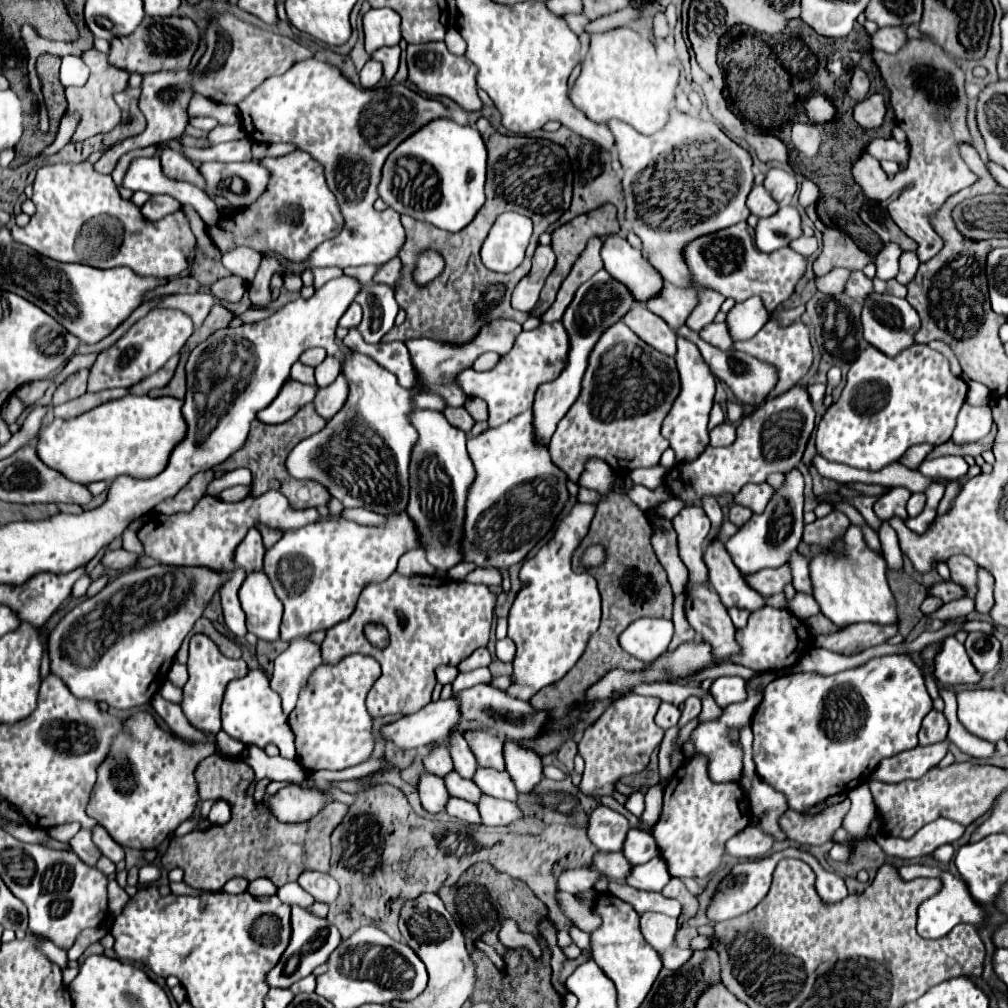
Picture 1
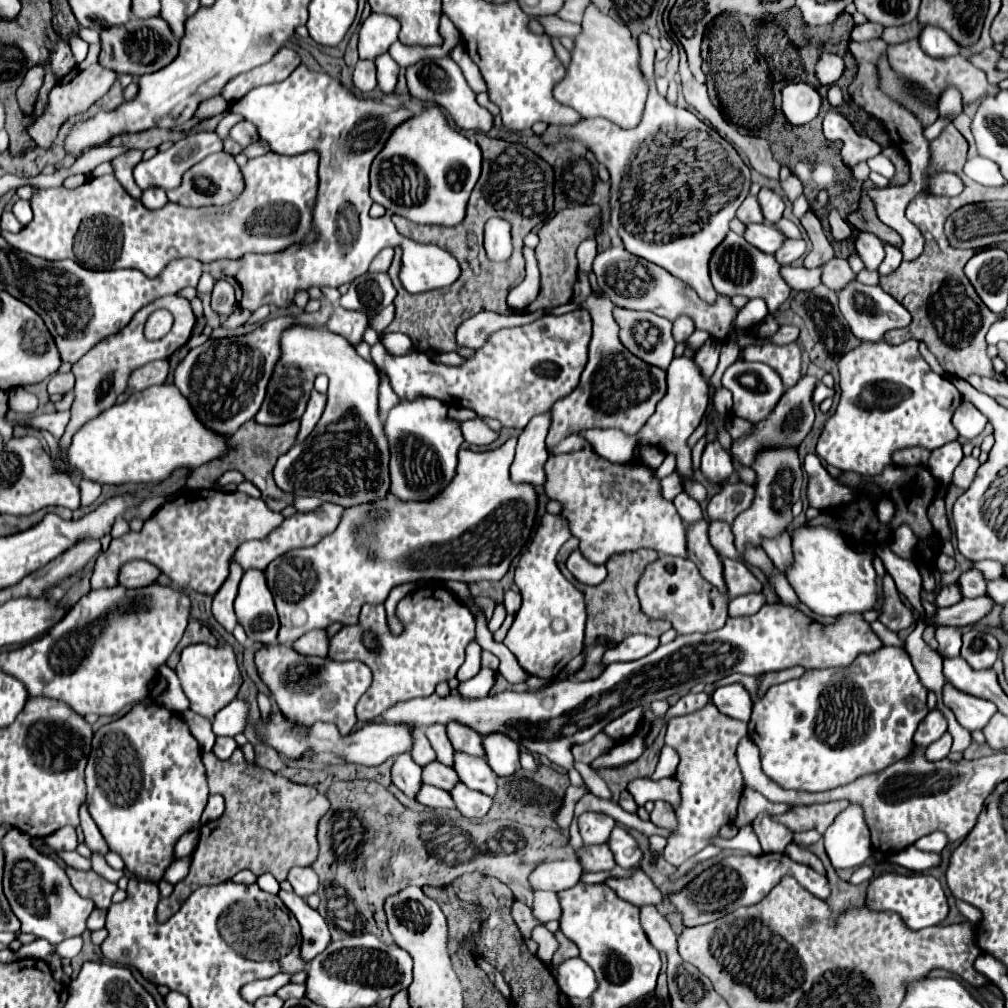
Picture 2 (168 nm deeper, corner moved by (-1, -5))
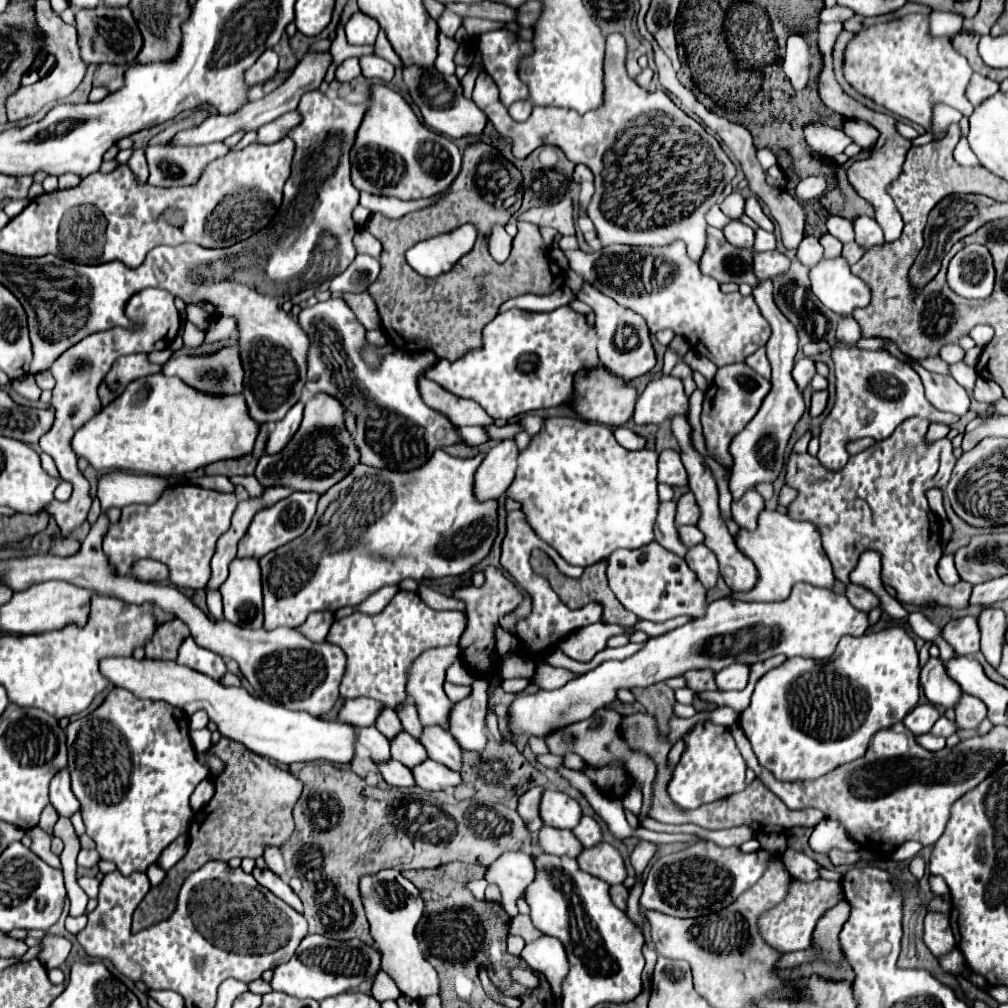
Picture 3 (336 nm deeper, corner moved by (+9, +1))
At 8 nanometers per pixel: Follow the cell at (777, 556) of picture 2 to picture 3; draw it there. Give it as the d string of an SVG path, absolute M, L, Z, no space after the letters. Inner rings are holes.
M747 490L739 502L731 502L733 520L747 530L755 530L757 516L763 510L763 496L757 490Z

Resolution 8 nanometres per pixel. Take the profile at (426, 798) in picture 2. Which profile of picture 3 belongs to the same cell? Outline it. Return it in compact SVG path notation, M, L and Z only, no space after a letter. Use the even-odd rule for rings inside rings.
M395 760L377 762L377 770L389 786L413 786L415 784L415 780L411 780L411 772L401 762L395 762Z

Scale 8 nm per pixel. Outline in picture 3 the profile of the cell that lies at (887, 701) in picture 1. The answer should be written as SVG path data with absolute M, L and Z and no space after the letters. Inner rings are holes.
M899 626L881 632L867 632L859 638L843 636L835 654L827 660L791 658L767 672L755 686L751 704L739 714L739 724L749 738L759 764L773 772L775 778L807 780L819 778L839 764L851 762L865 754L869 740L881 728L903 720L919 700L919 656L913 638Z

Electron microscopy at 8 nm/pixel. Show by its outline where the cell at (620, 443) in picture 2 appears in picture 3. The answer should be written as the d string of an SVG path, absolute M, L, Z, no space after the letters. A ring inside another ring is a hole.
M673 376L653 378L635 404L637 424L661 424L671 420L675 414L685 414L689 398L683 392L683 384Z

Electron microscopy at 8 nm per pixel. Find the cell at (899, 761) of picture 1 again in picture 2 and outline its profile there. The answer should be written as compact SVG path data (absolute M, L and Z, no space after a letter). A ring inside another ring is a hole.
M945 732L937 742L929 744L929 746L923 750L923 756L925 756L925 760L929 760L929 762L937 762L937 760L945 758L945 756L949 754L949 750L951 750L951 734Z

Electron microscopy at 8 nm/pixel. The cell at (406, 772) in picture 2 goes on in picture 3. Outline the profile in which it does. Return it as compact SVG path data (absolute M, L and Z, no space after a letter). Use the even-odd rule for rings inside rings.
M373 726L359 728L359 742L357 744L363 744L371 752L373 762L387 762L391 758L387 738Z

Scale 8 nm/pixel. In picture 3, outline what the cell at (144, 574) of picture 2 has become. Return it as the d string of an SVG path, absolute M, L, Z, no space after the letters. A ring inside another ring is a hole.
M139 560L135 562L135 568L131 570L131 574L143 582L165 582L169 578L169 570L167 566L163 566L161 562L155 560Z

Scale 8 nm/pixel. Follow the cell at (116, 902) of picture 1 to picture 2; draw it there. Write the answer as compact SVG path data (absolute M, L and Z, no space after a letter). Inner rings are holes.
M65 866L69 878L71 878L71 884L73 888L85 896L85 898L93 898L95 906L101 908L101 910L107 910L111 906L111 898L117 890L117 884L111 884L107 882L105 878L99 878L93 870L87 870L87 872L81 872L81 870L73 870L69 866Z

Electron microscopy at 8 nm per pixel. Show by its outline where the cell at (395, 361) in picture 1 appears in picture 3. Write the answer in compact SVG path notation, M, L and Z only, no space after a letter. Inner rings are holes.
M561 306L553 312L525 312L513 308L509 312L497 314L497 318L483 328L483 346L479 350L471 350L455 362L441 360L425 376L451 394L475 400L491 418L511 420L531 410L557 408L567 404L567 398L571 398L571 390L575 390L575 374L583 370L583 366L599 366L597 330L595 326L587 326L587 318L583 314L575 312L571 306Z

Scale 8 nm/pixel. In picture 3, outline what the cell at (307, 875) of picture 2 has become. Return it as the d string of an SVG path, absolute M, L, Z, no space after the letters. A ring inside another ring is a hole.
M267 846L267 850L263 850L263 860L267 862L267 866L279 874L281 878L285 878L285 866L283 866L283 856L275 846Z

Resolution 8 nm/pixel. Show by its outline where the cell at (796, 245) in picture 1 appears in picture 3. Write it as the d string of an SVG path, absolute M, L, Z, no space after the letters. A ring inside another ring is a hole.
M761 228L755 230L755 244L753 244L755 252L765 252L765 250L775 250L775 236L771 232L765 232Z

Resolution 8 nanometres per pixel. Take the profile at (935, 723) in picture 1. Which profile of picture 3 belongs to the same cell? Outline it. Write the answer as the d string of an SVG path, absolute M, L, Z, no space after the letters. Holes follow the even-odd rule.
M925 704L925 706L917 706L915 710L911 710L907 716L905 716L905 726L915 734L927 734L931 730L931 726L937 722L941 714L937 712L937 708L933 704Z

